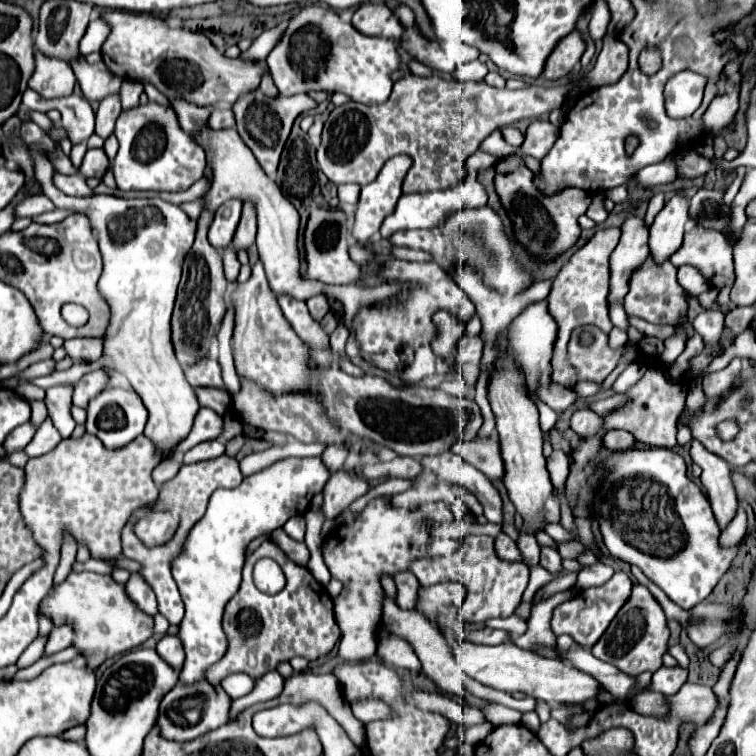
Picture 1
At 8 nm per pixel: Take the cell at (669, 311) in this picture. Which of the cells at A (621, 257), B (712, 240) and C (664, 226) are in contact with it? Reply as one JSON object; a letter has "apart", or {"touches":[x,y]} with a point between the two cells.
{"A":{"touches":[631,272]},"B":{"touches":[673,263]},"C":{"touches":[655,261]}}

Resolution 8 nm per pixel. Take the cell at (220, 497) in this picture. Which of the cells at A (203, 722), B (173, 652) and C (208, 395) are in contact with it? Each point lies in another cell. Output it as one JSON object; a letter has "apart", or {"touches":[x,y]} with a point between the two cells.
{"A":{"touches":[193,685]},"B":{"touches":[182,651]},"C":"apart"}

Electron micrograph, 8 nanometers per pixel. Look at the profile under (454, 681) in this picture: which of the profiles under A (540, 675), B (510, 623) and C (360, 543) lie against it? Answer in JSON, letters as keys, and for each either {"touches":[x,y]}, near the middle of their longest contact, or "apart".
{"A":{"touches":[451,653]},"B":"apart","C":{"touches":[381,609]}}

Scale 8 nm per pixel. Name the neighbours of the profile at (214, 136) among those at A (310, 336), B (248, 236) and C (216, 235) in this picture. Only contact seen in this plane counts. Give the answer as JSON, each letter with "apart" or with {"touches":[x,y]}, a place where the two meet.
{"A":{"touches":[291,295]},"B":{"touches":[256,216]},"C":{"touches":[229,199]}}

